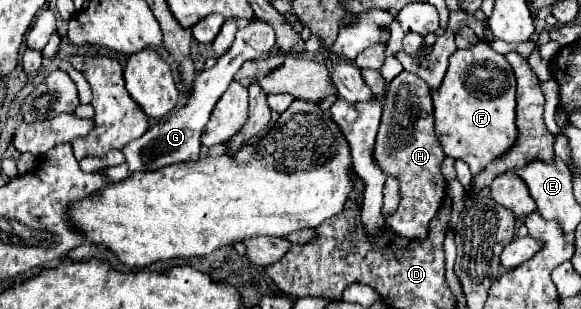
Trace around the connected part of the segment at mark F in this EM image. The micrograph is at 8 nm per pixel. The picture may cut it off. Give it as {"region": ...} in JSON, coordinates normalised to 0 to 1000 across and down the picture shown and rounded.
{"region":[[[828,133],[814,159],[787,159],[773,184],[773,223],[769,243],[756,282],[756,294],[745,301],[745,346],[749,346],[749,430],[759,456],[759,476],[766,502],[797,515],[807,540],[814,573],[828,560],[842,528],[869,502],[883,469],[890,463],[890,262],[883,217],[869,191],[869,178],[852,172],[835,133]]]}

